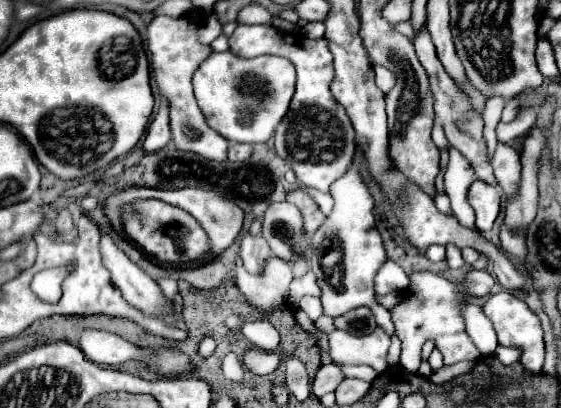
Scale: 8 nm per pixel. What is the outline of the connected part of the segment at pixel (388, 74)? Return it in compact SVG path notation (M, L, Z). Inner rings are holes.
M375 66L375 80L377 80L377 86L383 90L383 92L389 92L393 86L395 86L395 72L391 72L389 68L385 66Z

